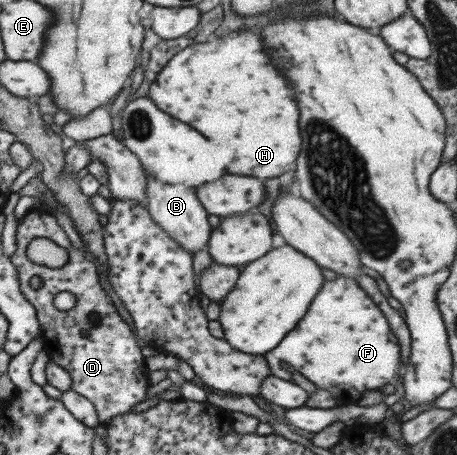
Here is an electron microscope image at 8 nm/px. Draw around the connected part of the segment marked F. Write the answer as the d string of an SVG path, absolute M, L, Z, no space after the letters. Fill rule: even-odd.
M336 274L334 280L324 280L320 292L316 294L312 306L308 306L306 318L302 318L288 336L285 336L280 344L266 355L270 374L292 381L292 376L300 372L318 388L329 390L338 405L356 404L368 390L377 390L386 384L390 384L398 376L400 366L401 349L398 338L390 328L390 323L380 307L372 300L372 297L358 284L358 281Z

